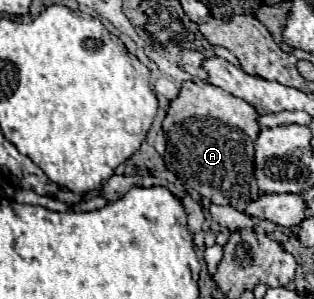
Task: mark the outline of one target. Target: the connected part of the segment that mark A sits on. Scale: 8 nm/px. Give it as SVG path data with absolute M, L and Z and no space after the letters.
M186 82L176 100L170 102L170 110L164 120L164 134L168 138L166 146L166 168L176 174L178 180L194 188L200 196L208 198L214 204L220 204L222 196L228 200L230 206L238 208L240 212L260 196L260 188L254 176L254 142L260 136L260 114L248 102L224 94L224 90L206 84L206 82Z

